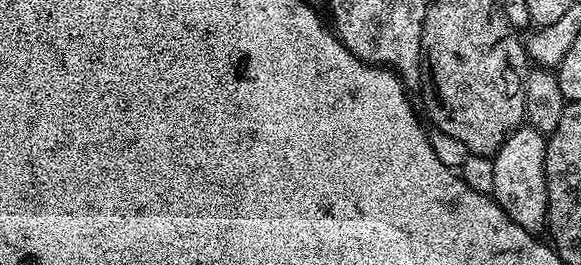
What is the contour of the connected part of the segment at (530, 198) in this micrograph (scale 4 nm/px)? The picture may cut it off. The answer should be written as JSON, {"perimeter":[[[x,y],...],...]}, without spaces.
{"perimeter":[[[528,123],[522,124],[520,129],[515,130],[510,137],[501,144],[497,153],[492,156],[495,167],[495,187],[492,191],[492,198],[497,202],[503,212],[511,220],[519,223],[519,227],[526,229],[528,233],[540,234],[546,228],[549,219],[549,200],[547,199],[547,179],[545,178],[545,142],[546,134],[532,129]]]}

